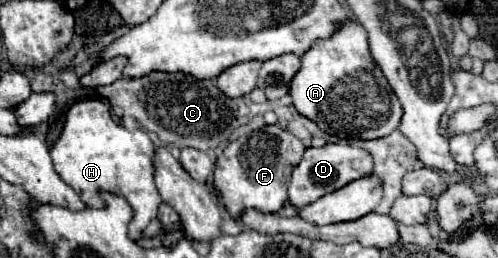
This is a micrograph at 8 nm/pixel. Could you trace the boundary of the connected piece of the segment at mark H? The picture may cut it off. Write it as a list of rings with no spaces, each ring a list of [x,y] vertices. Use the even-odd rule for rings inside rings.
[[[91,98],[91,100],[79,100],[75,102],[69,112],[67,112],[67,124],[63,126],[61,138],[53,144],[51,148],[51,158],[57,174],[75,190],[79,192],[81,200],[89,208],[105,208],[105,202],[101,198],[103,192],[123,196],[129,206],[133,208],[133,224],[129,224],[129,238],[139,240],[147,224],[157,216],[161,198],[153,182],[153,156],[155,156],[155,142],[145,130],[133,130],[129,132],[127,128],[115,124],[109,116],[109,104],[105,104],[101,98]]]

